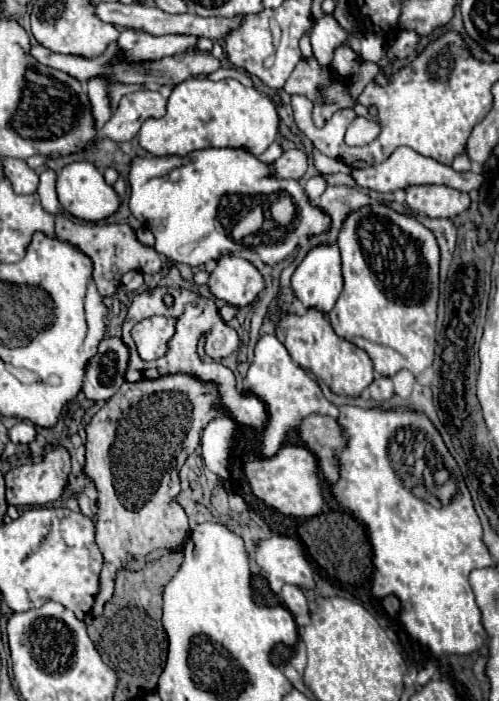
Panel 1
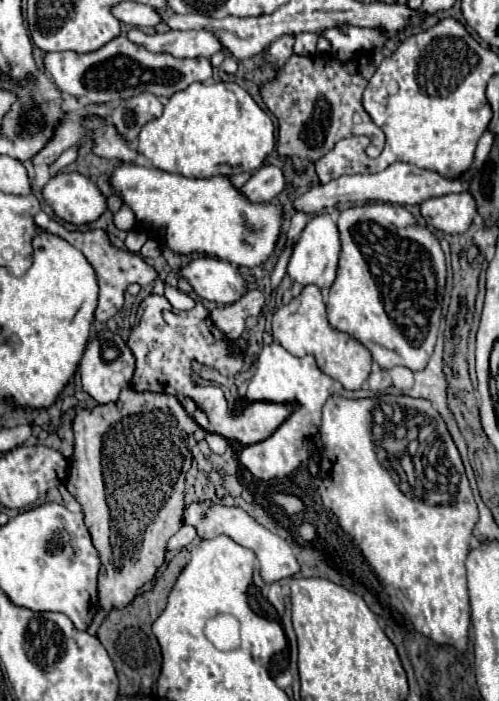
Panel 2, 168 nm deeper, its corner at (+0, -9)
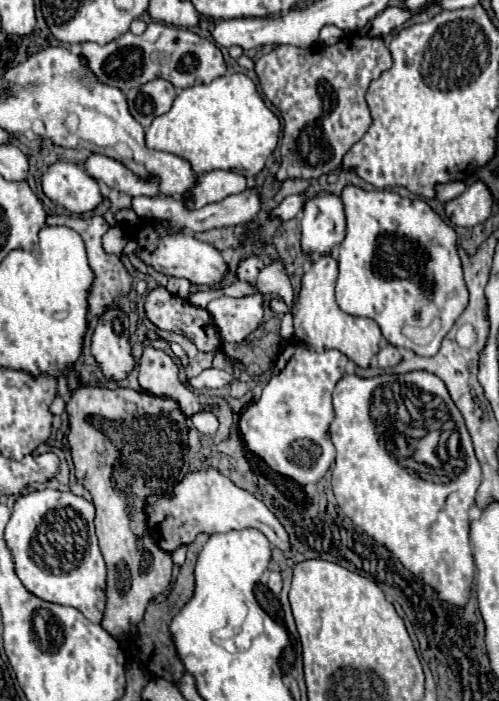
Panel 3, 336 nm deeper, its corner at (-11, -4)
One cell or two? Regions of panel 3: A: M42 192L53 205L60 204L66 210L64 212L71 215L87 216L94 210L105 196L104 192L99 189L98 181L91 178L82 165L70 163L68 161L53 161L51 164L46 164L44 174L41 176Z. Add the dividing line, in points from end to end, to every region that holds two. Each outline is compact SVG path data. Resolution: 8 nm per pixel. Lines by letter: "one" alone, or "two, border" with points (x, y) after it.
A: one

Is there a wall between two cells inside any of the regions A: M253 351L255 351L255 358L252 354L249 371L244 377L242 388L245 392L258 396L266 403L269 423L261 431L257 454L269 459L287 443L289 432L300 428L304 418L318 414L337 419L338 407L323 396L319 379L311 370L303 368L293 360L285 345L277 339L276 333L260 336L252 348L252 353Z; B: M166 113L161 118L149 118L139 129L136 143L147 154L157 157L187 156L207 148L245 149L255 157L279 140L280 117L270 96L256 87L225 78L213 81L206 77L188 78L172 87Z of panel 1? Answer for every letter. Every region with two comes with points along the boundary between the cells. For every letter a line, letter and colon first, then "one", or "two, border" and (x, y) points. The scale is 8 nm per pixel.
A: one
B: one

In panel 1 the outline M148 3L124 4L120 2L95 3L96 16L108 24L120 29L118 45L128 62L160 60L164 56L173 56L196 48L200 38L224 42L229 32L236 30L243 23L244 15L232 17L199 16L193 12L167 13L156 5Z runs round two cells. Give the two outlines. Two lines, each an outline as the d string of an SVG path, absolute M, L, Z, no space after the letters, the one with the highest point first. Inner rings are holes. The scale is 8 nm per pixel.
M120 2L109 3L95 3L96 16L108 24L118 27L122 30L125 28L132 28L132 30L139 30L148 32L153 36L165 36L165 34L191 34L200 38L209 38L212 41L224 42L229 32L236 30L243 23L244 15L236 15L232 17L221 16L199 16L193 12L185 13L167 13L156 5L147 6L148 3L124 4Z
M125 28L120 31L118 45L128 62L160 60L196 48L200 37L191 34L153 36L148 32Z

